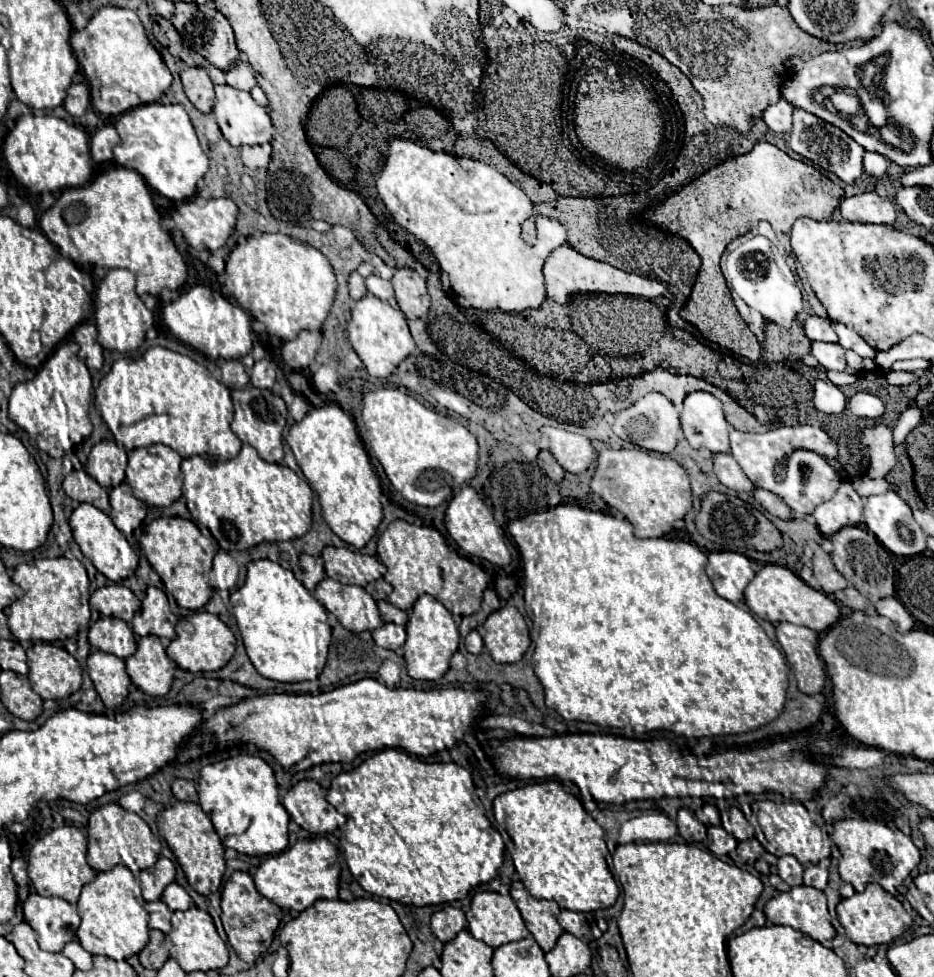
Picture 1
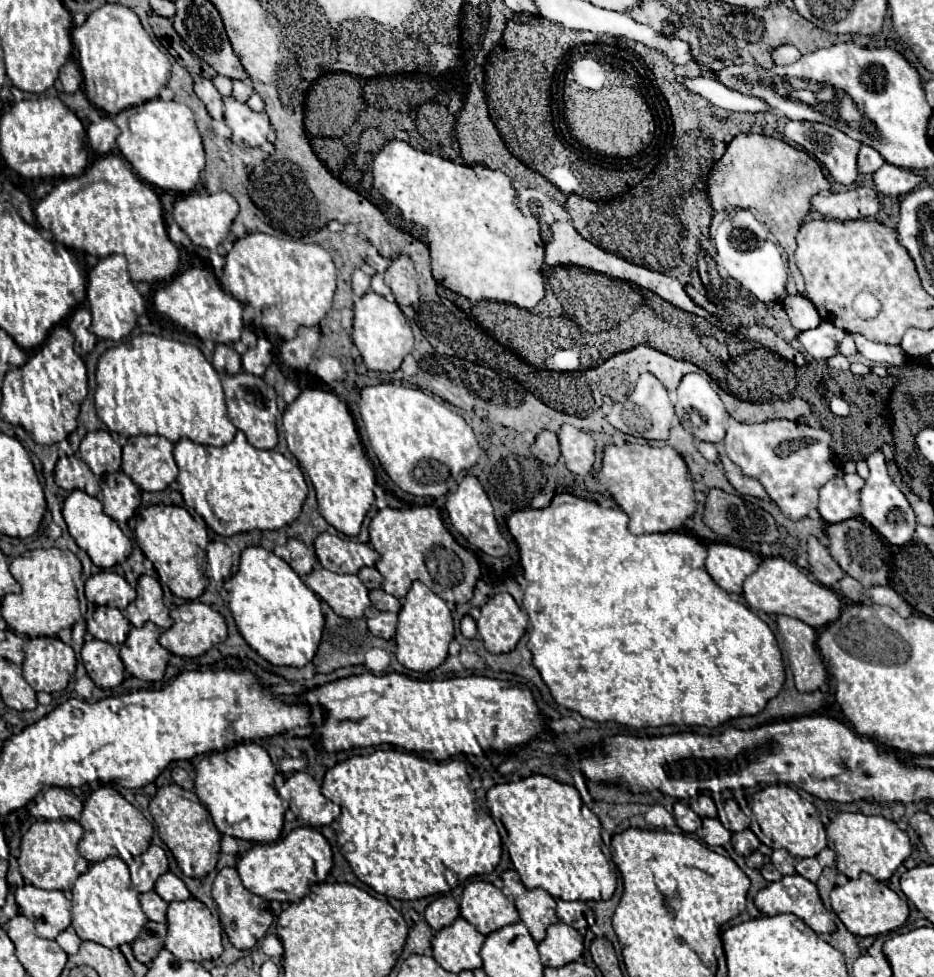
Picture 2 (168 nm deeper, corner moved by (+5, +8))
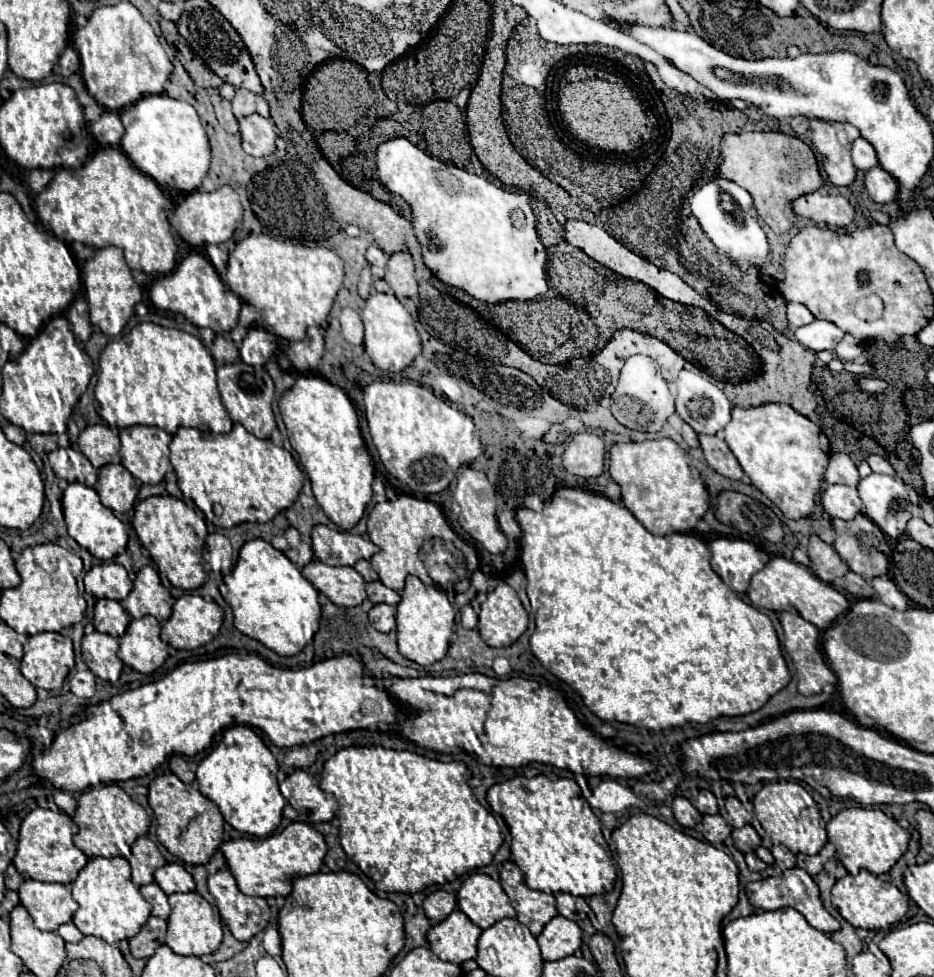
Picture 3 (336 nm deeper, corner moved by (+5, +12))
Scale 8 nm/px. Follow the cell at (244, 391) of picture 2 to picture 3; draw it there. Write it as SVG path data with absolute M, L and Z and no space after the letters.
M242 361L218 367L218 389L222 395L222 403L230 413L232 421L242 423L252 435L258 439L270 439L270 433L276 429L272 401L274 401L274 383L270 375L262 367L250 367Z

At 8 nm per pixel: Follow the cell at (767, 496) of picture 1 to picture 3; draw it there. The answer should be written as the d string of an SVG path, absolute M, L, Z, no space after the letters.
M698 435L698 439L700 439L700 447L704 451L704 457L712 469L716 469L720 475L724 475L728 479L744 481L746 475L744 475L742 467L738 467L738 459L734 459L734 453L726 445L726 441L722 441L716 435L714 437Z

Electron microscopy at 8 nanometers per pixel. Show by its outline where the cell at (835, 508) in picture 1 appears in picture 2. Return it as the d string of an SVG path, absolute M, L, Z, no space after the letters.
M834 477L820 489L818 511L826 523L840 523L852 519L860 515L858 493L850 493L842 477Z

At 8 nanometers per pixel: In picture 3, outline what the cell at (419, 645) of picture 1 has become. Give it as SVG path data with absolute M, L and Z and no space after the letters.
M410 575L406 579L406 587L402 591L402 599L396 607L396 623L398 623L398 649L400 653L418 663L418 665L432 665L440 661L446 651L450 637L454 633L454 609L448 601L448 597L436 589L424 585L418 577Z

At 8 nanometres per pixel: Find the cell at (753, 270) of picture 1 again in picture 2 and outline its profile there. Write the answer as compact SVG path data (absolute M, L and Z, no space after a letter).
M740 209L736 213L728 213L726 219L716 229L714 245L716 245L718 265L722 265L722 269L726 269L728 275L736 279L742 287L746 287L754 297L758 297L764 303L784 301L786 267L784 267L780 249L770 239L770 231L754 217L752 211Z

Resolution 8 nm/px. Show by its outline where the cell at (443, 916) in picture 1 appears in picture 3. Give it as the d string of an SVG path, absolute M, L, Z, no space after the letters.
M434 891L424 899L424 911L432 925L444 921L456 909L456 895L448 891Z

